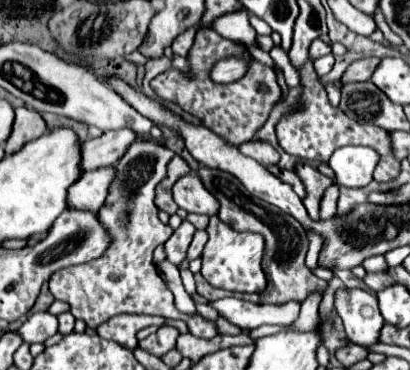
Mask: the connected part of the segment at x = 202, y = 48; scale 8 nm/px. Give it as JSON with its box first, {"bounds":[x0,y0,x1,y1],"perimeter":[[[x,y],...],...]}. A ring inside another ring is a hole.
{"bounds":[150,28,280,146],"perimeter":[[[202,28],[202,32],[198,32],[194,40],[194,48],[190,48],[188,66],[190,66],[188,72],[170,68],[158,74],[150,82],[152,90],[162,100],[178,104],[184,112],[198,118],[202,124],[206,124],[206,128],[210,128],[210,132],[214,132],[216,136],[222,136],[228,144],[240,146],[242,142],[248,142],[262,128],[262,124],[268,120],[270,110],[280,100],[280,86],[276,82],[274,70],[266,64],[260,64],[244,44],[226,40],[210,28]],[[230,56],[246,60],[250,68],[246,70],[246,76],[242,76],[232,84],[216,84],[214,80],[210,80],[210,70],[214,68],[214,64],[218,64],[218,60],[224,60]],[[258,84],[268,86],[268,92],[258,92]]]}

